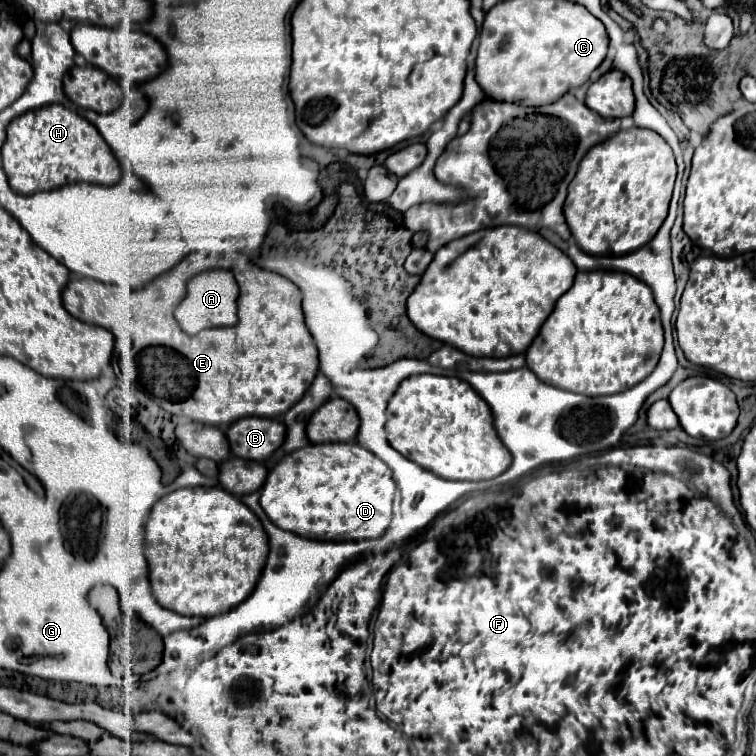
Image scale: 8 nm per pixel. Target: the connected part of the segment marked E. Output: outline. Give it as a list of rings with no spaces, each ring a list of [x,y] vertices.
[[[193,252],[185,256],[185,260],[181,260],[177,266],[173,266],[169,272],[157,276],[153,282],[149,282],[145,288],[137,292],[119,292],[119,286],[115,284],[103,284],[93,278],[75,278],[63,290],[63,306],[77,320],[107,328],[117,340],[127,338],[133,346],[131,350],[135,354],[141,386],[163,410],[171,414],[187,416],[191,420],[213,426],[233,424],[243,416],[275,418],[285,414],[305,394],[309,382],[313,382],[319,370],[317,348],[313,344],[313,338],[309,336],[307,326],[303,324],[299,288],[291,280],[275,272],[261,270],[259,266],[251,264],[249,258],[239,256],[231,268],[241,290],[237,300],[239,324],[231,328],[203,330],[195,336],[189,336],[179,328],[173,310],[185,298],[189,278],[199,274],[199,270],[207,270],[205,260],[207,260],[205,254]]]

